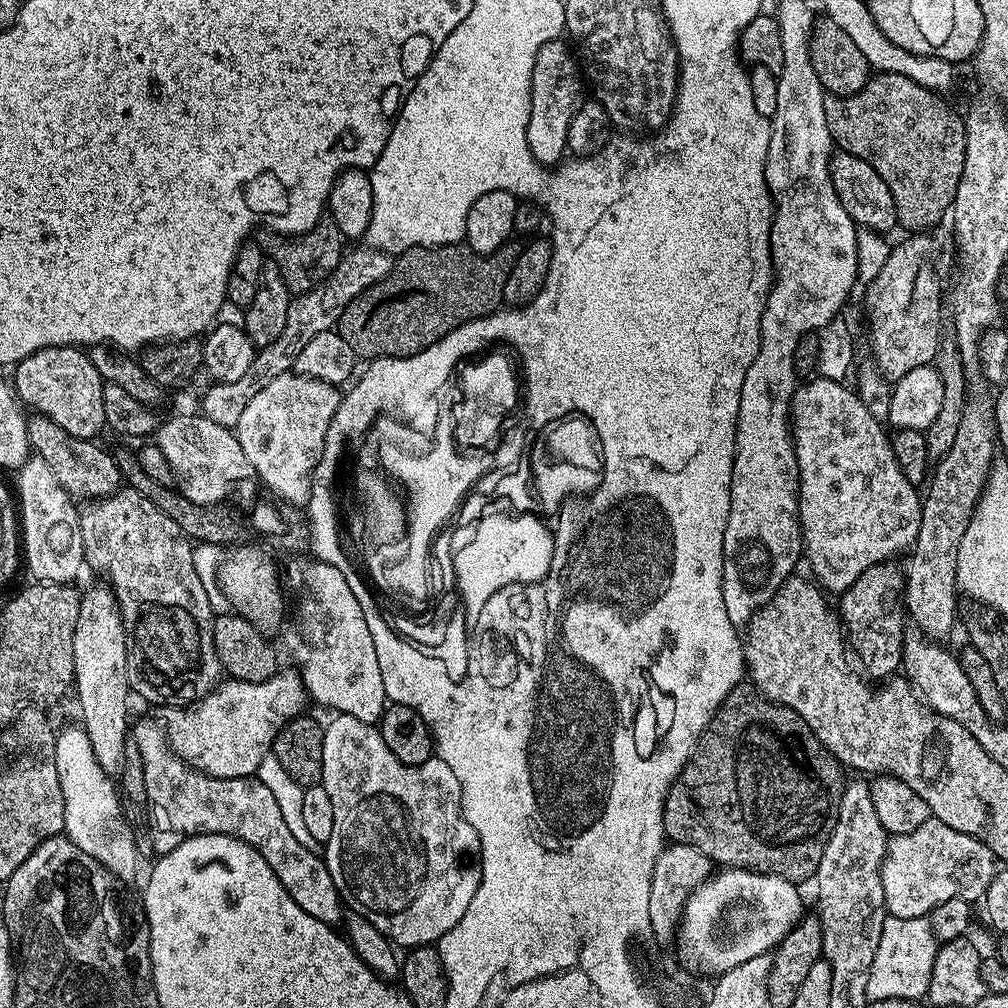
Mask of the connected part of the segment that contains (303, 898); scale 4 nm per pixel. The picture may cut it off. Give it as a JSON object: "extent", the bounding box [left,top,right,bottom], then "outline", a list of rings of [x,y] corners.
{"extent":[134,720,342,926],"outline":[[[144,720],[140,725],[135,725],[134,735],[138,744],[138,751],[141,754],[142,774],[144,775],[144,787],[148,799],[147,815],[152,816],[152,848],[156,854],[163,854],[174,850],[183,840],[191,836],[205,836],[206,834],[222,834],[233,836],[258,850],[266,862],[270,862],[270,870],[278,874],[278,882],[288,891],[288,896],[306,910],[306,914],[314,914],[318,922],[326,922],[333,926],[339,925],[340,908],[342,901],[340,892],[334,886],[334,878],[330,878],[330,870],[324,865],[323,859],[311,852],[304,840],[294,838],[290,826],[282,818],[278,810],[278,802],[274,802],[274,794],[262,786],[262,782],[250,776],[242,778],[214,778],[205,772],[191,768],[188,763],[170,746],[168,738],[164,735],[164,729],[159,723],[152,720]]]}

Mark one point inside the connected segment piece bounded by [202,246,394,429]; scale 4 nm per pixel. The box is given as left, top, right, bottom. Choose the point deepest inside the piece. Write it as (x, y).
(319, 310)

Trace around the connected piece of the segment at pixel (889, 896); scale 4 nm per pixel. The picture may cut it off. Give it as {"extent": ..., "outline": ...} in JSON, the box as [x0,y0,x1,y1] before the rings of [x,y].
{"extent":[882,818,998,919],"outline":[[[930,818],[910,834],[892,836],[882,862],[882,894],[889,916],[902,919],[927,917],[950,898],[979,901],[998,871],[994,853],[978,838]]]}

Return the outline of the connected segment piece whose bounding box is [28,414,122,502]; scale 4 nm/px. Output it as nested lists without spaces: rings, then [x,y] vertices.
[[[39,414],[33,415],[28,420],[28,443],[31,451],[39,459],[50,466],[54,478],[68,491],[69,496],[88,500],[84,502],[96,502],[101,498],[107,498],[120,491],[122,477],[120,468],[116,464],[116,457],[111,451],[103,452],[96,440],[79,440],[74,438],[58,426],[50,418]]]

